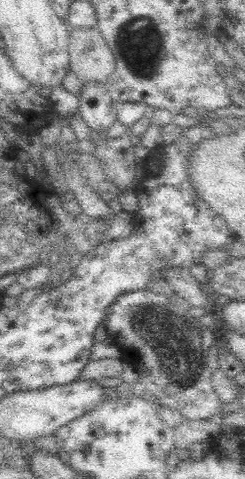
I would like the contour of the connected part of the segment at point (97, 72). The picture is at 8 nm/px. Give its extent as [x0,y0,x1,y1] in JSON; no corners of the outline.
[70,27,114,84]

